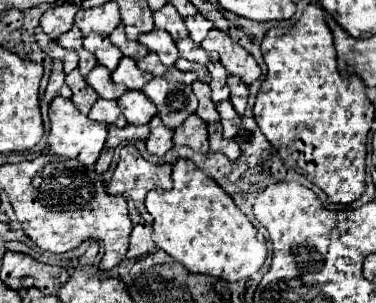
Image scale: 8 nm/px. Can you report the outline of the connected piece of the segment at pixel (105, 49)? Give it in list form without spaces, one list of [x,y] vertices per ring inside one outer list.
[[[91,35],[87,39],[83,39],[83,47],[93,53],[97,57],[97,61],[101,65],[105,65],[109,71],[115,71],[119,61],[121,61],[121,53],[119,49],[115,49],[115,45],[111,45],[109,37],[103,37],[103,35]]]

